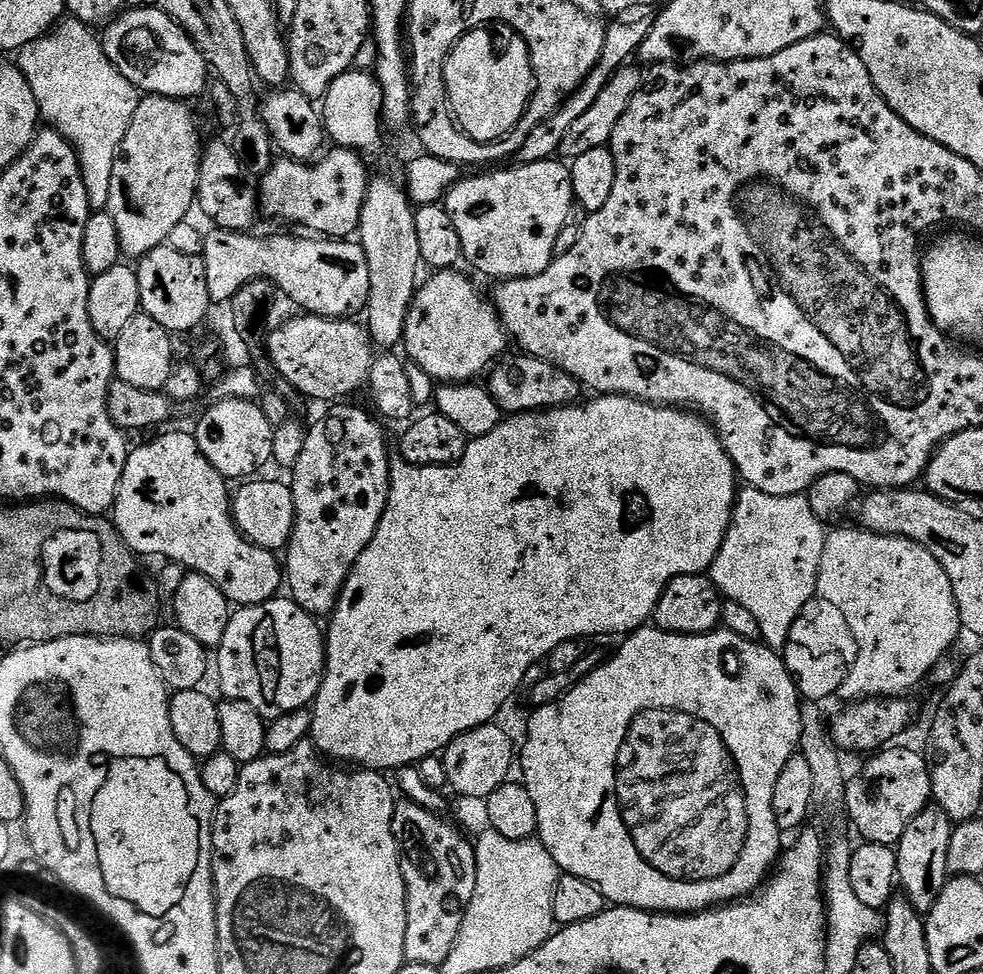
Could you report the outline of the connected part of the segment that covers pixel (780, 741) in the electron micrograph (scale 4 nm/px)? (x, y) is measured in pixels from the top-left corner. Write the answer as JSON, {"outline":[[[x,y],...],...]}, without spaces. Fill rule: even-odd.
{"outline":[[[645,626],[631,633],[621,644],[624,645],[617,650],[616,656],[610,657],[609,660],[607,657],[599,668],[595,668],[585,680],[580,680],[576,683],[560,700],[555,700],[553,704],[542,706],[531,713],[533,716],[528,720],[528,733],[524,736],[524,749],[521,752],[519,749],[518,752],[518,772],[524,775],[522,777],[523,786],[530,794],[530,798],[534,798],[534,810],[538,810],[536,836],[540,843],[546,846],[550,858],[554,858],[554,862],[558,865],[563,875],[573,876],[574,878],[586,878],[586,882],[590,882],[594,886],[598,886],[598,890],[602,890],[604,899],[609,905],[618,908],[637,908],[643,912],[650,913],[691,914],[730,904],[739,901],[741,898],[751,897],[769,879],[770,873],[777,867],[782,855],[782,847],[780,848],[782,833],[776,824],[774,810],[772,809],[774,782],[778,782],[778,774],[782,774],[782,766],[786,766],[786,762],[790,762],[790,758],[797,755],[800,747],[800,735],[802,734],[802,714],[800,713],[802,697],[796,688],[794,678],[784,664],[783,655],[779,651],[769,648],[763,642],[747,640],[727,630],[717,630],[715,632],[707,632],[706,634],[698,634],[697,636],[683,636],[673,632],[664,632],[661,628],[655,626]],[[727,656],[740,656],[741,668],[737,676],[731,676],[728,673],[728,668],[724,665],[724,659]]]}

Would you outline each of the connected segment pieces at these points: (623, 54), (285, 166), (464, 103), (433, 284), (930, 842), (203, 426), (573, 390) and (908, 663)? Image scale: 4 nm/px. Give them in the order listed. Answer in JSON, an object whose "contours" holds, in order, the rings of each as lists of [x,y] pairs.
{"contours":[[[[646,19],[632,20],[629,24],[607,25],[604,33],[604,45],[602,46],[602,54],[600,60],[596,64],[596,69],[590,73],[583,83],[576,88],[576,91],[560,105],[555,114],[543,120],[539,126],[526,138],[526,142],[520,147],[518,160],[521,164],[529,164],[530,162],[542,162],[543,160],[551,160],[559,153],[562,146],[562,138],[566,138],[566,134],[570,130],[570,126],[574,126],[574,122],[578,122],[578,118],[582,118],[582,114],[586,114],[586,110],[590,110],[590,106],[594,106],[594,102],[598,99],[598,94],[602,94],[602,90],[606,86],[606,82],[610,82],[610,78],[619,68],[625,67],[629,63],[631,56],[635,57],[639,53],[642,42],[648,37],[650,24]]],[[[333,147],[333,152],[321,155],[315,162],[301,162],[280,158],[273,163],[272,169],[258,180],[258,208],[261,213],[273,216],[276,220],[285,220],[288,224],[297,224],[300,228],[309,228],[309,233],[324,238],[348,238],[358,229],[362,206],[366,198],[370,171],[364,165],[365,157],[349,148]]],[[[488,16],[488,20],[464,28],[464,32],[452,40],[452,48],[444,52],[444,68],[440,68],[440,76],[444,76],[444,80],[440,80],[440,84],[444,84],[444,96],[432,96],[432,100],[444,100],[444,112],[448,112],[452,128],[456,128],[456,136],[464,136],[464,140],[472,140],[472,144],[480,144],[480,148],[488,148],[488,144],[504,144],[504,140],[524,124],[524,116],[532,112],[536,92],[540,92],[540,72],[536,72],[536,56],[532,56],[528,36],[524,36],[512,20],[500,20],[500,16]]],[[[436,270],[431,275],[428,281],[424,280],[417,287],[409,306],[402,348],[408,351],[407,359],[417,363],[436,382],[466,384],[475,381],[480,378],[476,376],[483,377],[507,353],[504,351],[508,344],[510,348],[510,337],[496,312],[495,303],[489,297],[487,300],[460,270]]],[[[929,803],[928,807],[906,826],[906,834],[902,834],[896,850],[896,875],[903,895],[921,914],[931,912],[934,902],[938,902],[938,894],[947,886],[950,873],[946,866],[946,854],[950,851],[950,838],[952,837],[953,823],[946,814],[935,804]]],[[[216,400],[213,405],[201,418],[200,425],[194,428],[202,454],[206,454],[210,466],[214,466],[214,470],[218,470],[218,474],[229,481],[240,482],[245,478],[255,477],[259,473],[256,471],[272,460],[274,431],[259,403],[251,400]]],[[[516,354],[513,360],[508,359],[501,359],[491,369],[487,377],[489,380],[486,380],[488,392],[494,402],[498,402],[501,413],[543,412],[549,408],[575,405],[581,399],[582,385],[573,376],[566,374],[566,370],[527,354]]],[[[855,527],[840,528],[825,535],[816,583],[818,596],[842,610],[857,644],[857,652],[838,696],[844,702],[904,698],[911,688],[929,679],[932,669],[947,657],[944,655],[951,650],[952,643],[962,636],[954,590],[938,558],[934,558],[930,550],[918,546],[918,542]]]]}

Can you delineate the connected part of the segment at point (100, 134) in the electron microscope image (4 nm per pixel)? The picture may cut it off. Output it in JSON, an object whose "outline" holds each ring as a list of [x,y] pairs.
{"outline":[[[75,18],[63,21],[47,36],[40,36],[30,42],[18,53],[18,66],[30,82],[30,90],[34,90],[34,98],[38,98],[41,117],[48,120],[53,129],[62,133],[72,144],[73,150],[82,170],[82,182],[86,182],[86,194],[93,209],[107,209],[110,198],[110,178],[114,174],[116,159],[120,156],[120,147],[126,138],[126,130],[130,130],[130,122],[134,122],[134,110],[138,110],[142,93],[130,82],[130,78],[122,78],[118,66],[110,62],[101,37],[96,36],[89,25]]]}

